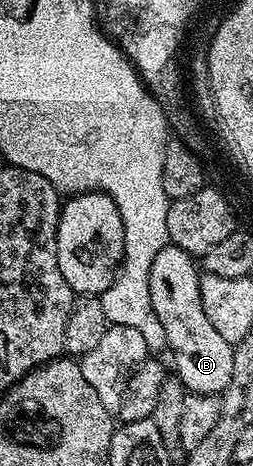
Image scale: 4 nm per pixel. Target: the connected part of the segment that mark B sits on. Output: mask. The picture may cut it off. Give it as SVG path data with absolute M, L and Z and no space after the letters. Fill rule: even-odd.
M168 243L157 259L153 259L149 275L149 299L157 319L161 319L170 352L175 352L174 372L182 381L184 389L214 396L222 394L233 375L235 351L229 342L221 339L221 334L205 315L201 303L200 276L196 258Z

